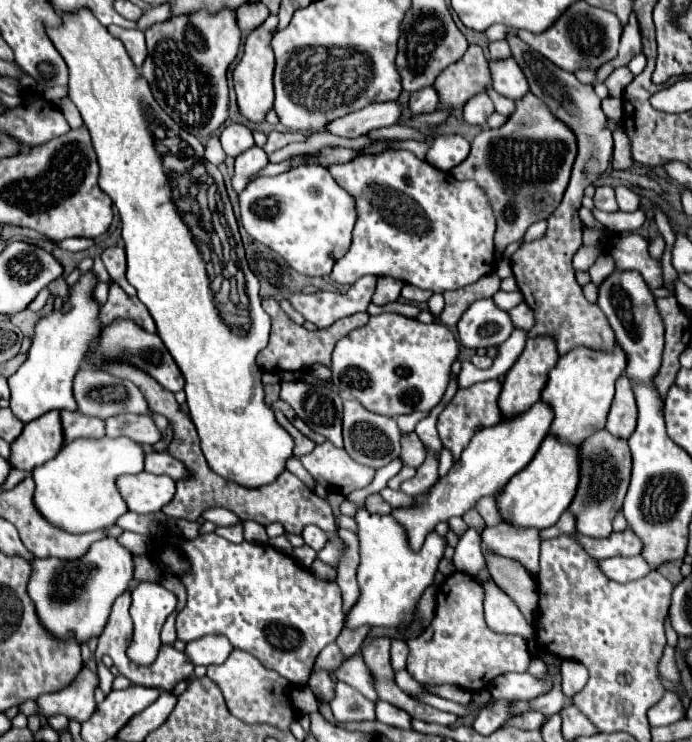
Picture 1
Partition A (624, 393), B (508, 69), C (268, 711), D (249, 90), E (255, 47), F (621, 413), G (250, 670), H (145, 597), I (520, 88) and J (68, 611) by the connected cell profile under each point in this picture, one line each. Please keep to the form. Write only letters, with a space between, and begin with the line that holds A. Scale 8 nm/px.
A F
B I
C G
D E
H
J

